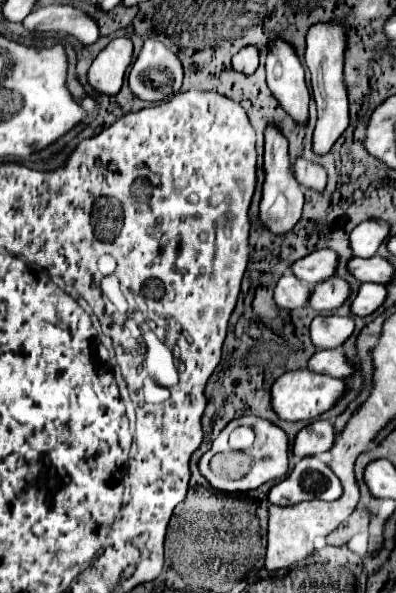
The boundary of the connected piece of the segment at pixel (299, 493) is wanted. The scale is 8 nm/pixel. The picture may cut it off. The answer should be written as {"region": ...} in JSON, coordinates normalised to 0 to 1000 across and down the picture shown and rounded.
{"region":[[[768,771],[747,781],[722,808],[682,825],[677,841],[692,852],[727,855],[783,841],[848,845],[848,838],[859,835],[864,815],[843,801],[843,794],[803,771]]]}

